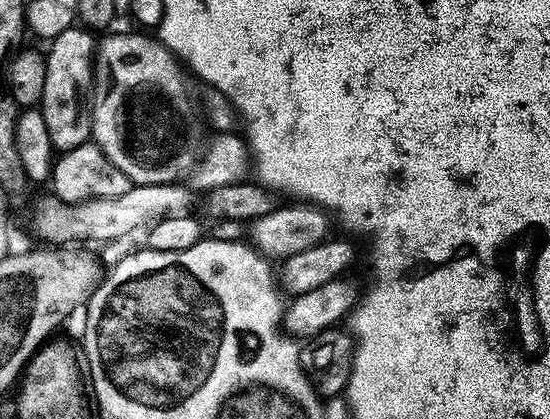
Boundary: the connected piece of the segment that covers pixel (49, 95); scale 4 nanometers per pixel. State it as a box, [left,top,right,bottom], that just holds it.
[41,24,97,152]

